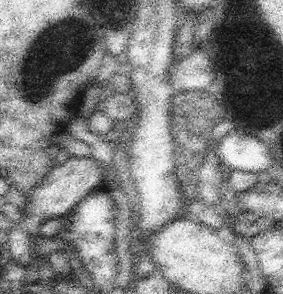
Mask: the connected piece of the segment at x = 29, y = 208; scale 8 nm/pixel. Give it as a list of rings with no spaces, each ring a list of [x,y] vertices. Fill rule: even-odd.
[[[93,156],[84,158],[69,158],[65,163],[59,164],[50,171],[34,189],[34,193],[26,199],[25,208],[22,210],[24,217],[22,227],[33,237],[39,236],[39,230],[46,221],[67,215],[74,209],[76,203],[94,187],[104,184],[107,171]]]

